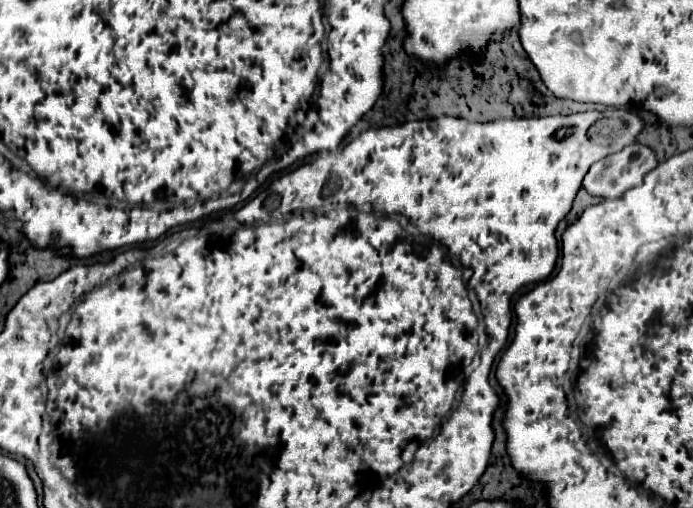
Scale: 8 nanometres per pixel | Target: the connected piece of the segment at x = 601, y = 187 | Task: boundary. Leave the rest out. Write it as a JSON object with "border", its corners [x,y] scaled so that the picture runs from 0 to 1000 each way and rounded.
{"border":[[[922,280],[902,287],[899,295],[873,307],[856,323],[841,350],[841,370],[853,386],[893,390],[908,370],[928,358],[931,343],[948,327],[948,303]]]}

